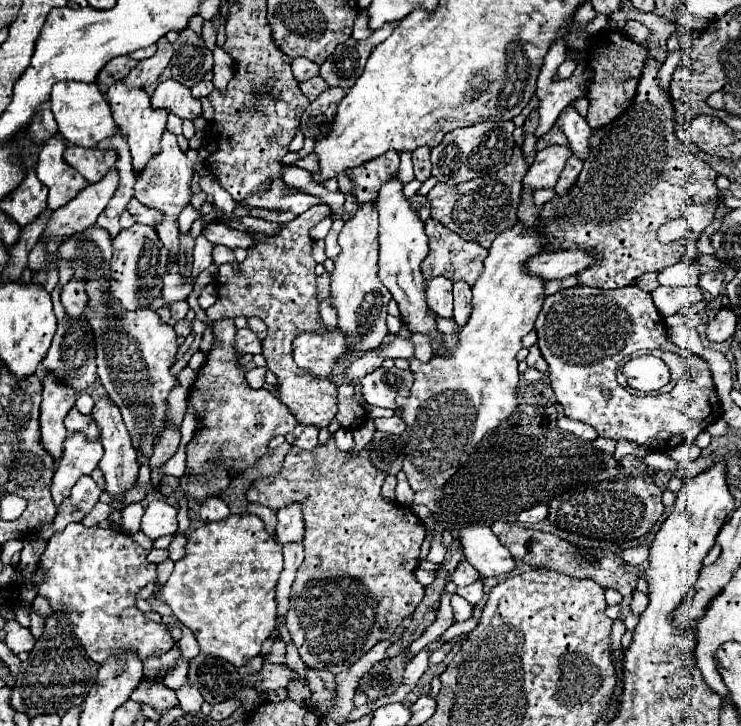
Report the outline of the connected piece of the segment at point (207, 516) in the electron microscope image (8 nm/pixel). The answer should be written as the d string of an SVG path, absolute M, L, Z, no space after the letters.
M207 497L201 503L199 515L201 515L201 519L205 523L209 523L209 521L221 521L221 519L225 519L229 515L229 507L219 497Z

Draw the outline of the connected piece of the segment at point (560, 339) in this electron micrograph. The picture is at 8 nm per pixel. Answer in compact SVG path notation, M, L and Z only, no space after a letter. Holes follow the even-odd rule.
M577 285L573 289L561 289L555 295L545 297L541 315L537 317L537 323L535 323L535 331L537 331L537 347L541 347L541 353L543 353L545 361L549 363L549 381L555 391L557 403L563 407L567 417L579 419L579 421L591 425L593 429L597 429L597 433L601 437L609 437L615 441L627 439L637 445L649 447L651 451L667 453L667 451L675 449L677 445L681 445L683 441L695 439L701 431L705 431L705 427L709 423L713 423L721 415L719 397L715 393L709 365L701 357L697 357L689 351L681 351L677 345L673 345L665 337L665 331L667 331L665 319L659 315L657 307L653 305L651 293L641 291L637 285L629 285L629 287L621 287L621 289L613 289L613 291L595 289L595 287L587 287L587 285ZM639 349L675 351L685 359L687 369L669 393L665 393L665 395L629 395L617 383L615 369L617 369L619 361ZM607 389L611 391L611 397L603 395L603 391L607 391Z

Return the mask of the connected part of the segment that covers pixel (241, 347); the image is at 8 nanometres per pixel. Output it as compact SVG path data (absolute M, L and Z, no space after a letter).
M239 329L237 335L235 335L235 343L233 343L235 351L237 351L237 357L245 355L245 353L261 353L261 341L257 339L257 335L251 331L251 329Z

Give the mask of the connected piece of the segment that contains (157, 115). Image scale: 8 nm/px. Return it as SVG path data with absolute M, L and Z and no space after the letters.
M121 81L113 83L109 87L107 101L113 109L113 119L119 127L119 131L127 139L127 145L129 145L129 151L131 151L131 157L133 157L133 171L139 175L147 167L149 159L153 159L153 155L157 155L157 151L161 151L159 143L161 143L161 135L165 133L167 111L153 109L151 103L149 103L149 97L145 95L143 89L129 89Z

